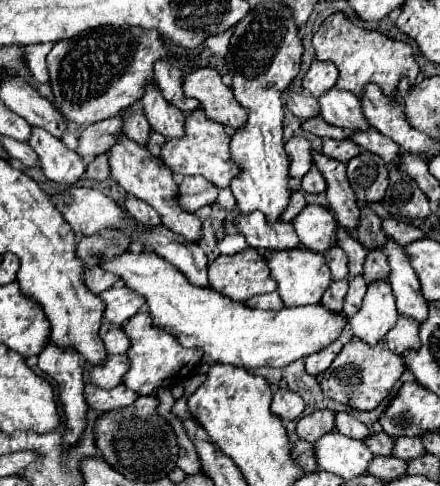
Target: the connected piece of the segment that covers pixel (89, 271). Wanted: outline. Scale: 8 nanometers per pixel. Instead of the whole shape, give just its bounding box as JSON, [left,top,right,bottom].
[83,264,119,294]

